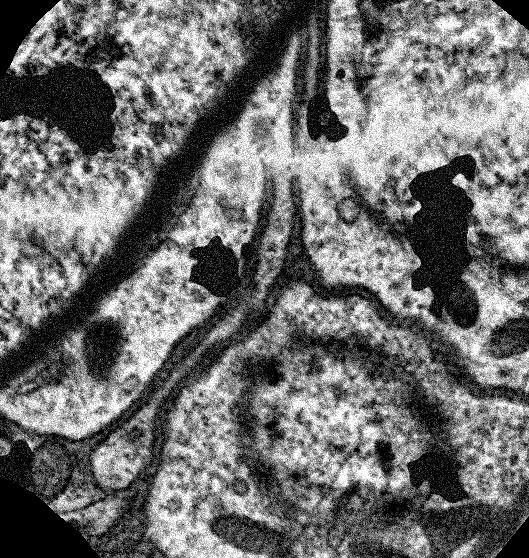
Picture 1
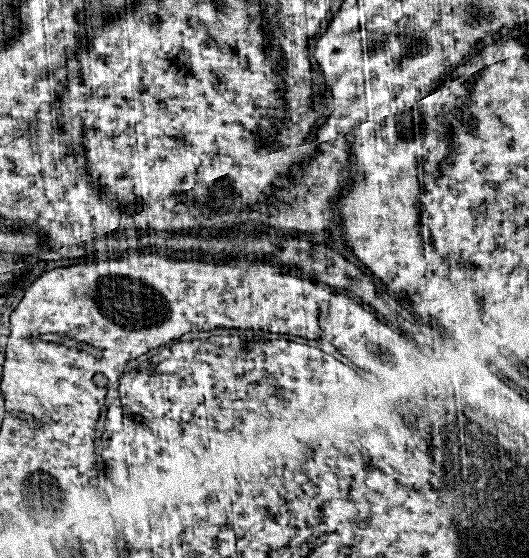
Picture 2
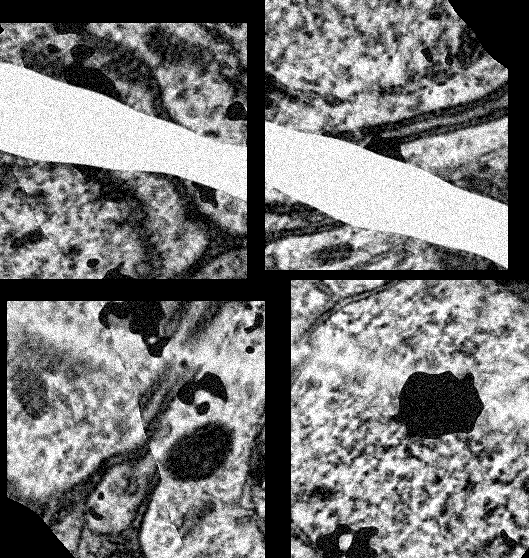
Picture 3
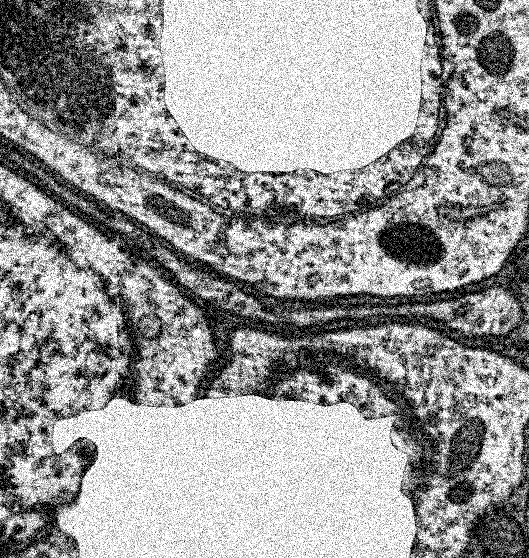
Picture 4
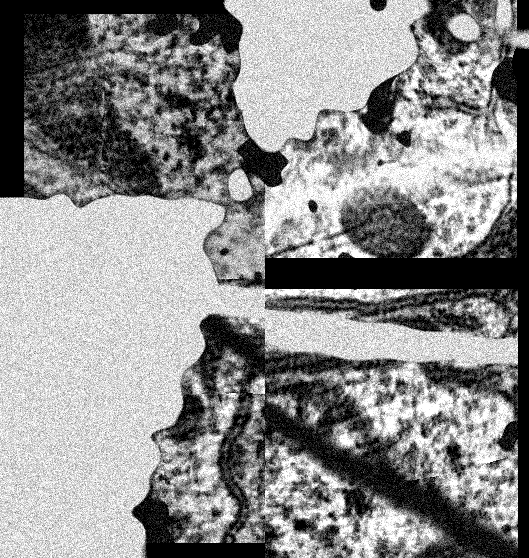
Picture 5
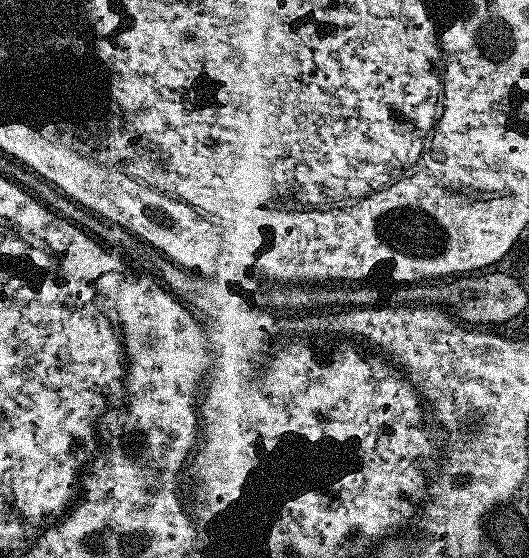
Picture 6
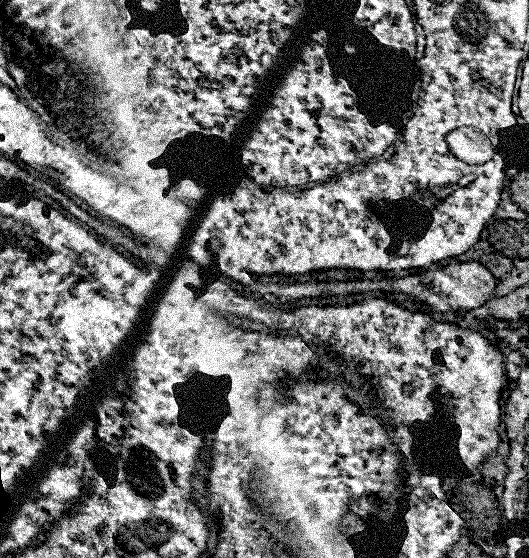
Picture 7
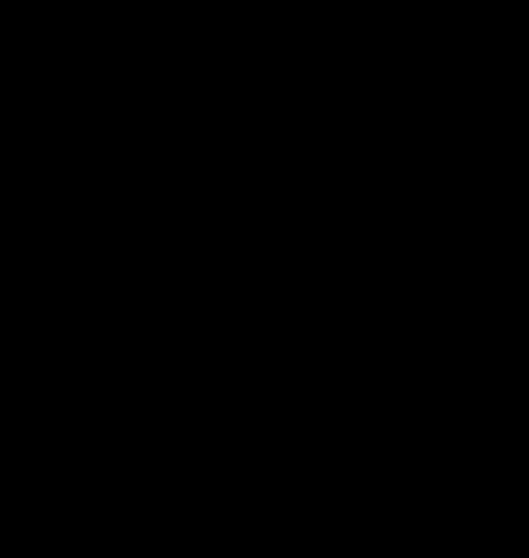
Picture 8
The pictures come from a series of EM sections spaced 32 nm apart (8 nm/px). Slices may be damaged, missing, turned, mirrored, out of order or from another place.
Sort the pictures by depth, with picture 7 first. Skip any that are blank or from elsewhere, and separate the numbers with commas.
7, 1, 4, 3, 6, 2, 5

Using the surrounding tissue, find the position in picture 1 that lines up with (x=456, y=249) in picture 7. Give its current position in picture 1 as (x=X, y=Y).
(x=93, y=429)

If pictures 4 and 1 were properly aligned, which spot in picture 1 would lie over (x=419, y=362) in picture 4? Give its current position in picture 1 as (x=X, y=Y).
(x=199, y=437)

